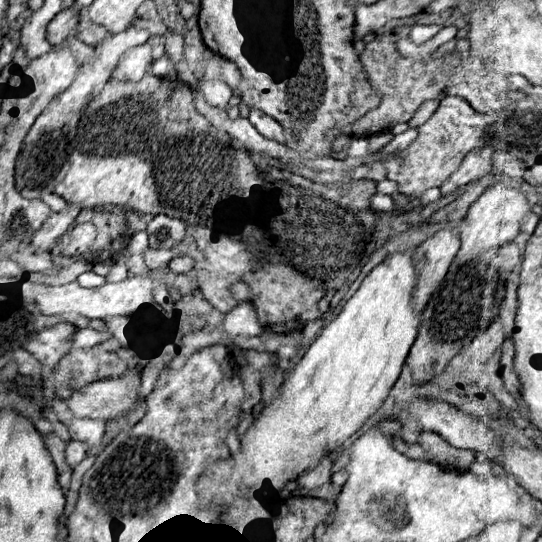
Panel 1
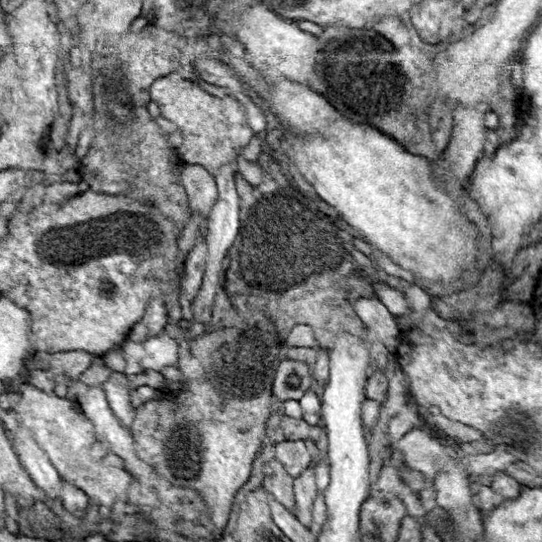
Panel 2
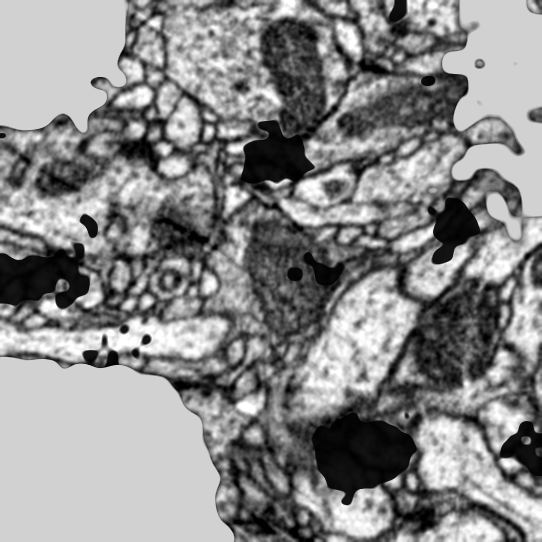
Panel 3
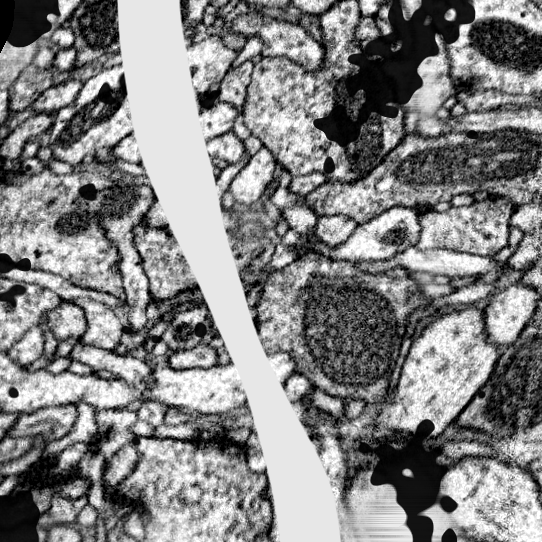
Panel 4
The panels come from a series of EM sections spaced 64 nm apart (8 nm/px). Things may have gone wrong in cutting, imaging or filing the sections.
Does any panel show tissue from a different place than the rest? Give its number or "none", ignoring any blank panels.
none

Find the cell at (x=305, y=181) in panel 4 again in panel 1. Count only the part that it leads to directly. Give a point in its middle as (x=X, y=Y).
(x=228, y=71)

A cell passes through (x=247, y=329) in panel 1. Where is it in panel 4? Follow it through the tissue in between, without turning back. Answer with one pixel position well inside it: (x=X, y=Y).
(x=295, y=387)

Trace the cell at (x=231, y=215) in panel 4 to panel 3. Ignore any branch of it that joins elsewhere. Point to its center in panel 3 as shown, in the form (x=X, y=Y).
(x=171, y=168)

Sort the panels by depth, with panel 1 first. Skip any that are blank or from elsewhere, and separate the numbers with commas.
1, 2, 3, 4

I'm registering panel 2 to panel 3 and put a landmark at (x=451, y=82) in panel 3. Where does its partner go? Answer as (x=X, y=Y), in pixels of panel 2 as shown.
(x=102, y=84)

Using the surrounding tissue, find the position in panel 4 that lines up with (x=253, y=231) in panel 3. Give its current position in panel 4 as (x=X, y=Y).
(x=303, y=285)

